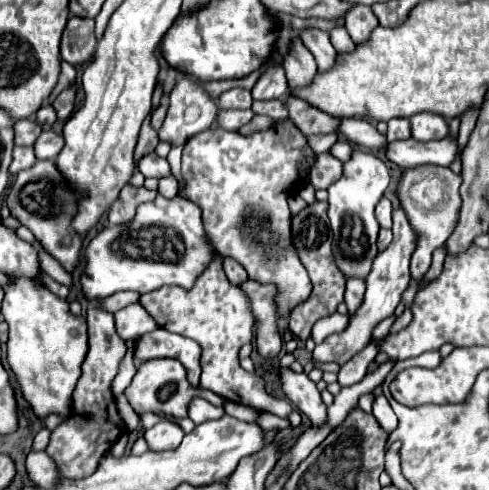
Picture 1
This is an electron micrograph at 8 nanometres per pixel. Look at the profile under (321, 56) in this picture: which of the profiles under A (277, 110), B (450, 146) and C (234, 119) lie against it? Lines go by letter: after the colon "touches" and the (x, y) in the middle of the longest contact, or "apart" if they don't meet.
A: apart
B: apart
C: apart

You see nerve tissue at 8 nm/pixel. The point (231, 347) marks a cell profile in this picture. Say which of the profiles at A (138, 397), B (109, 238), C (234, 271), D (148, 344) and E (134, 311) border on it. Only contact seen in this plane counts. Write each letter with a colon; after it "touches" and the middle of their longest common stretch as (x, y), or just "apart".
A: touches (213, 392)
B: touches (178, 284)
C: touches (227, 275)
D: touches (195, 342)
E: touches (149, 313)

